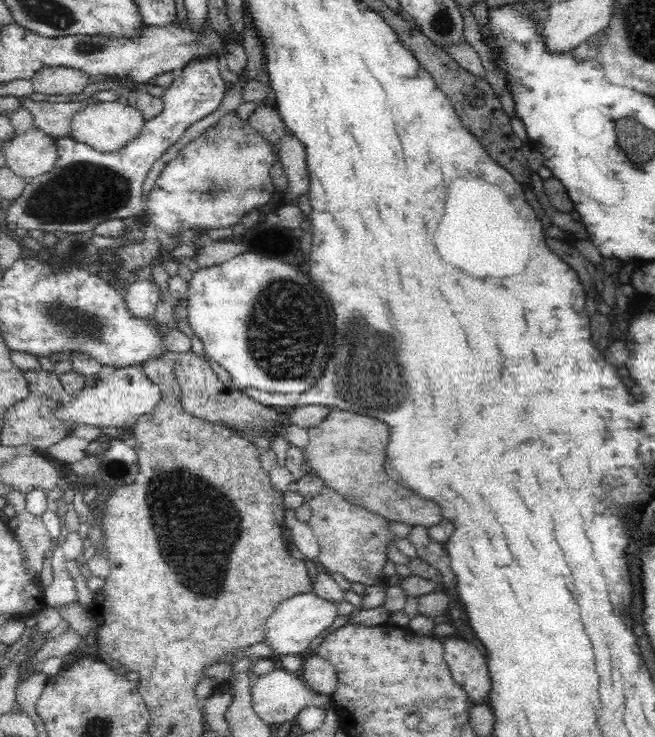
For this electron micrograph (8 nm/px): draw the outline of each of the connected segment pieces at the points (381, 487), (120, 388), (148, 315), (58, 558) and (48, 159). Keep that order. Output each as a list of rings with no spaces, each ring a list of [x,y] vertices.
[[[308,405],[293,407],[290,423],[308,432],[309,443],[302,451],[311,472],[318,475],[324,485],[340,494],[349,504],[411,527],[424,526],[427,529],[443,519],[440,506],[414,496],[408,488],[398,486],[384,472],[382,464],[388,444],[388,426],[384,422],[328,406]]]
[[[142,365],[124,369],[104,370],[100,377],[90,382],[81,394],[74,395],[72,402],[58,410],[57,415],[77,426],[116,427],[119,431],[142,414],[148,414],[161,400],[161,391],[143,372]]]
[[[136,274],[127,278],[128,292],[125,295],[127,306],[133,315],[143,316],[145,319],[153,319],[161,295],[159,286],[153,279],[142,281]]]
[[[61,547],[52,550],[52,562],[50,562],[53,582],[44,588],[45,604],[49,609],[60,607],[78,601],[74,581],[68,573],[65,565],[64,553]]]
[[[32,125],[5,145],[4,157],[12,172],[28,180],[56,165],[58,145],[53,136]]]

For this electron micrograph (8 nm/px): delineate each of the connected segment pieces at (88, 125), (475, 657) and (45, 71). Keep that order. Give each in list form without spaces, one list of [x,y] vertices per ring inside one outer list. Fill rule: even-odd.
[[[120,101],[96,102],[85,106],[73,114],[70,137],[76,142],[91,146],[101,153],[116,153],[123,149],[128,142],[134,140],[143,130],[148,120],[143,111],[134,104],[122,104]]]
[[[448,637],[443,642],[446,654],[443,654],[451,675],[463,687],[472,704],[486,702],[491,686],[485,656],[482,656],[472,644],[464,640],[454,640]]]
[[[42,67],[37,70],[31,82],[40,94],[78,94],[90,83],[91,75],[75,67]]]

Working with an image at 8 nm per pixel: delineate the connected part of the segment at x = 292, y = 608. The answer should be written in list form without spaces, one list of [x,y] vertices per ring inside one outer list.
[[[313,588],[310,592],[297,594],[296,596],[284,599],[277,603],[272,614],[265,618],[264,642],[273,650],[273,654],[284,656],[284,654],[298,655],[308,650],[310,643],[318,637],[324,629],[332,625],[336,620],[338,604],[320,598]]]

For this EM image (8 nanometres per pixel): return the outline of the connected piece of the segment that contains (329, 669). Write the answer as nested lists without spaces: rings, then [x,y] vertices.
[[[320,655],[311,656],[301,665],[301,679],[312,690],[331,695],[336,690],[336,669]]]

